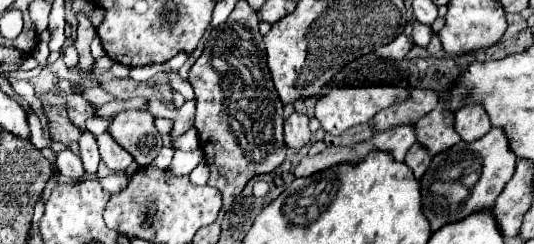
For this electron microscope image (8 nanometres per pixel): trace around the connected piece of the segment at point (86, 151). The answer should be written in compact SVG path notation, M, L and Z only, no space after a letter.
M90 131L82 133L82 137L78 141L78 149L80 149L80 159L84 165L84 171L90 175L96 173L98 163L100 163L100 155L98 155L98 147L96 147L96 137Z

